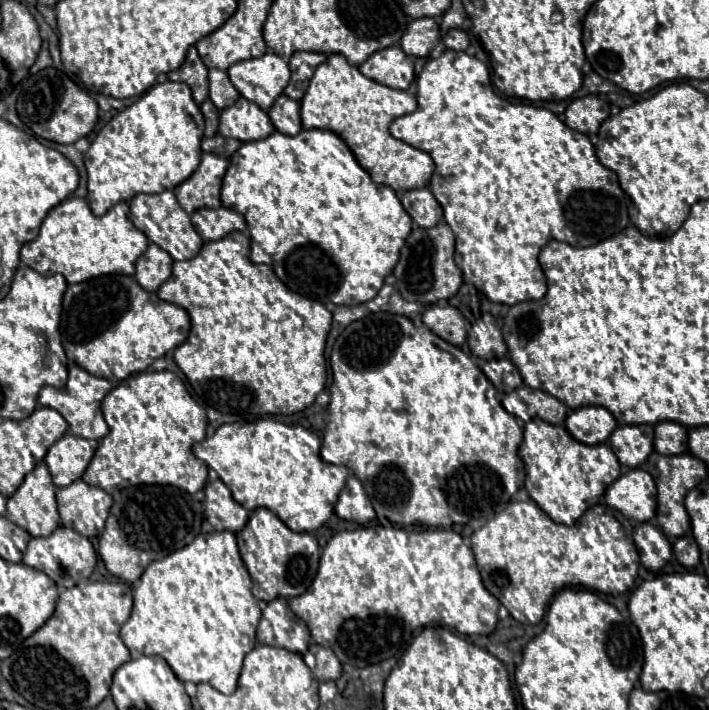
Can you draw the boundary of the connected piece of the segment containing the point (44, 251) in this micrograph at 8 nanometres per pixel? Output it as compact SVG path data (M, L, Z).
M69 196L49 210L39 236L21 248L21 262L41 276L63 274L69 284L75 284L101 274L135 274L135 262L147 246L149 240L129 220L125 202L117 202L103 216L95 216L85 198Z

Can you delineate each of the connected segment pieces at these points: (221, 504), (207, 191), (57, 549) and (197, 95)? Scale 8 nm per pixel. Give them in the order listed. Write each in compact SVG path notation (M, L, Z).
M213 480L205 486L205 518L219 532L239 532L245 526L249 512L233 500L229 488L221 480Z
M203 154L197 170L181 182L173 192L177 202L187 214L193 214L199 208L219 208L219 190L223 174L229 166L229 160L217 154Z
M59 526L47 538L31 538L29 540L27 550L23 552L23 564L45 572L59 588L69 588L91 576L91 572L97 564L97 554L95 554L93 544L85 536L77 534L73 528Z
M191 46L189 52L187 52L187 58L185 62L181 64L181 68L173 70L167 74L169 80L179 80L179 82L185 82L191 92L193 92L193 100L197 104L201 104L207 94L209 94L209 84L207 84L207 66L201 62L197 50Z

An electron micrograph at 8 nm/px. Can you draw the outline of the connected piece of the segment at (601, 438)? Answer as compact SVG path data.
M581 406L567 416L565 428L585 444L601 444L607 442L617 422L603 406Z

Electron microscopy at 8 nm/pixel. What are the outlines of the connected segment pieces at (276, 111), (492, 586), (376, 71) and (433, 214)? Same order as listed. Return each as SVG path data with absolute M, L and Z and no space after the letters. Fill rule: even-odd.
M285 94L277 96L277 100L273 102L273 106L269 110L269 118L271 118L273 126L277 128L277 132L281 132L281 134L295 136L295 134L301 132L299 102L297 100L291 100Z
M533 500L509 502L503 512L471 534L471 550L485 588L521 624L537 624L553 594L567 586L623 594L633 586L639 568L629 520L593 508L585 512L579 526L555 524ZM585 520L589 520L589 528Z
M399 46L377 50L359 66L359 70L367 78L397 90L407 90L415 80L413 56L407 56Z
M419 188L419 190L409 190L401 198L403 208L407 214L421 226L421 228L433 228L439 224L443 218L441 204L435 200L429 188Z

